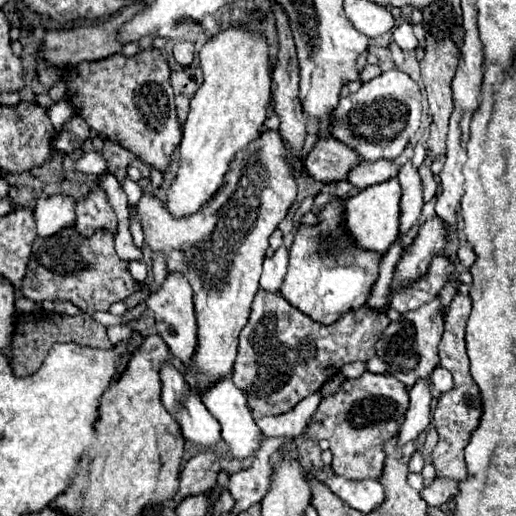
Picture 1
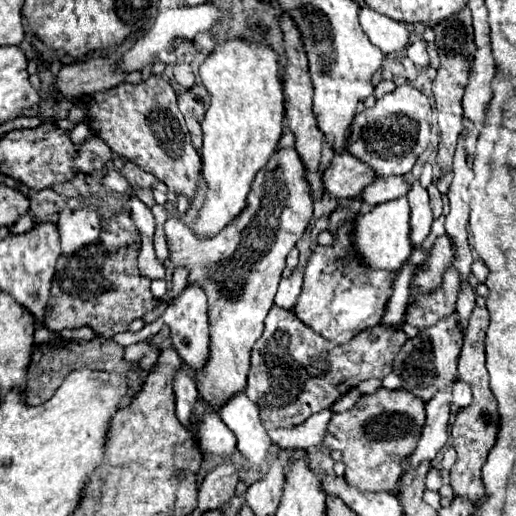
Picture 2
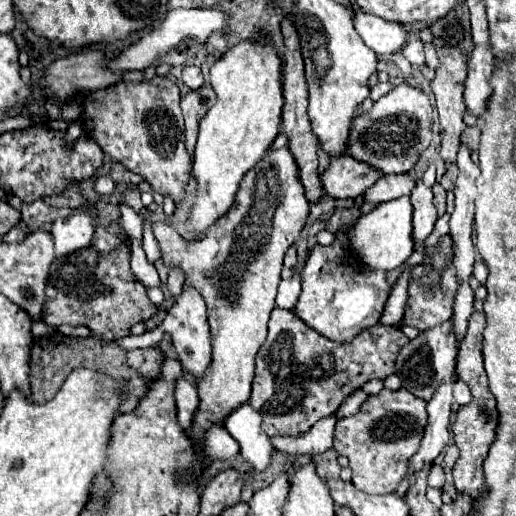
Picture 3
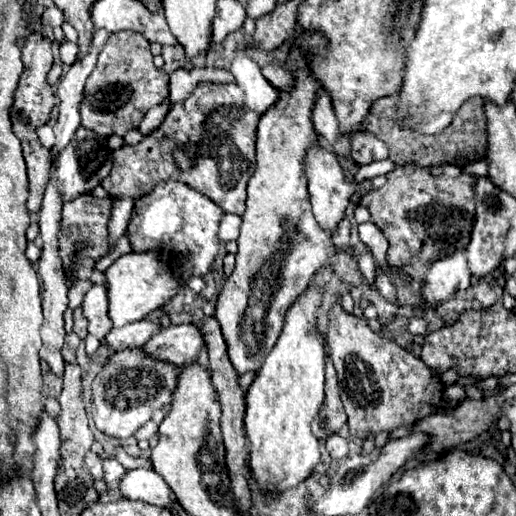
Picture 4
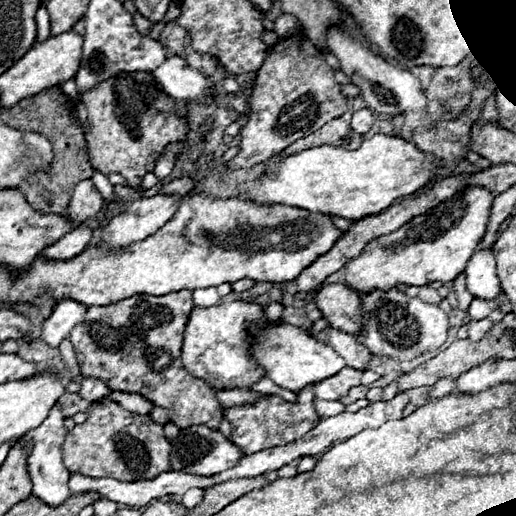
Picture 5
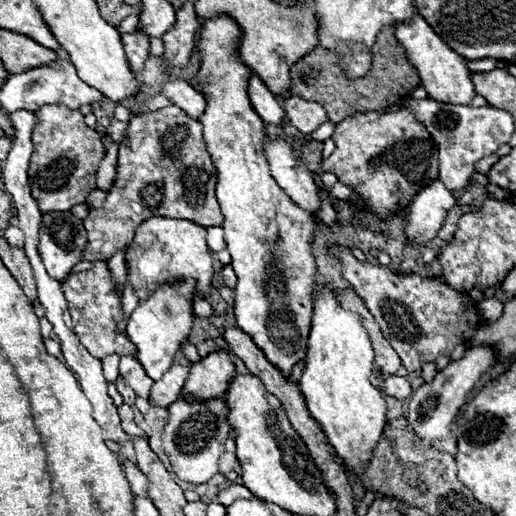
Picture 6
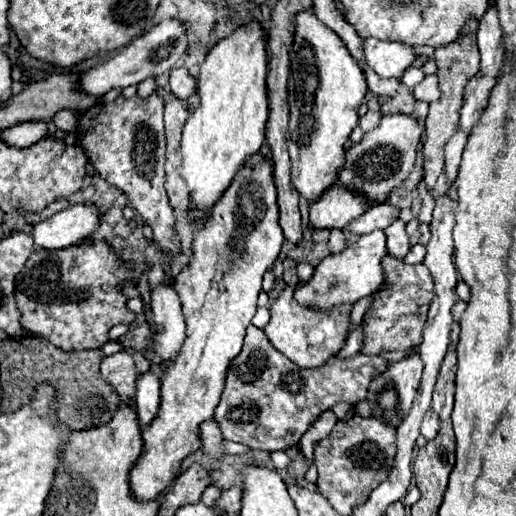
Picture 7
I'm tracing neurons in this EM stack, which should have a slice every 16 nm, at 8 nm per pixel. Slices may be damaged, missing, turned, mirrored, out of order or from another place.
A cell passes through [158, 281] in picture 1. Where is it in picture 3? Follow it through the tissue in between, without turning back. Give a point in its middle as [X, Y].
[176, 280]

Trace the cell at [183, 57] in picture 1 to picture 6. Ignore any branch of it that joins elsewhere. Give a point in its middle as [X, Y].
[396, 386]

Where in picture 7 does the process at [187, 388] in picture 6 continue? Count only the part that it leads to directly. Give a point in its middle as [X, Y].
[335, 210]

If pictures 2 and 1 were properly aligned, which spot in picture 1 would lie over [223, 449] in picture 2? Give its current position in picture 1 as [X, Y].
[206, 436]

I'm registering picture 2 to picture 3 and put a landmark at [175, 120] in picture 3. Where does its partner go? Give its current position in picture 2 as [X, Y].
[176, 121]

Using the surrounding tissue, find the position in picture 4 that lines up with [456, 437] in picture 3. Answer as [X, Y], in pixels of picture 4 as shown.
[50, 92]

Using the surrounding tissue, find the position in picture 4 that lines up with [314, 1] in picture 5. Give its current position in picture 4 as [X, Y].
[464, 428]

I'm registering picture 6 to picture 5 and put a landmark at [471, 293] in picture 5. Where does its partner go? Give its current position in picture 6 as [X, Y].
[232, 504]

